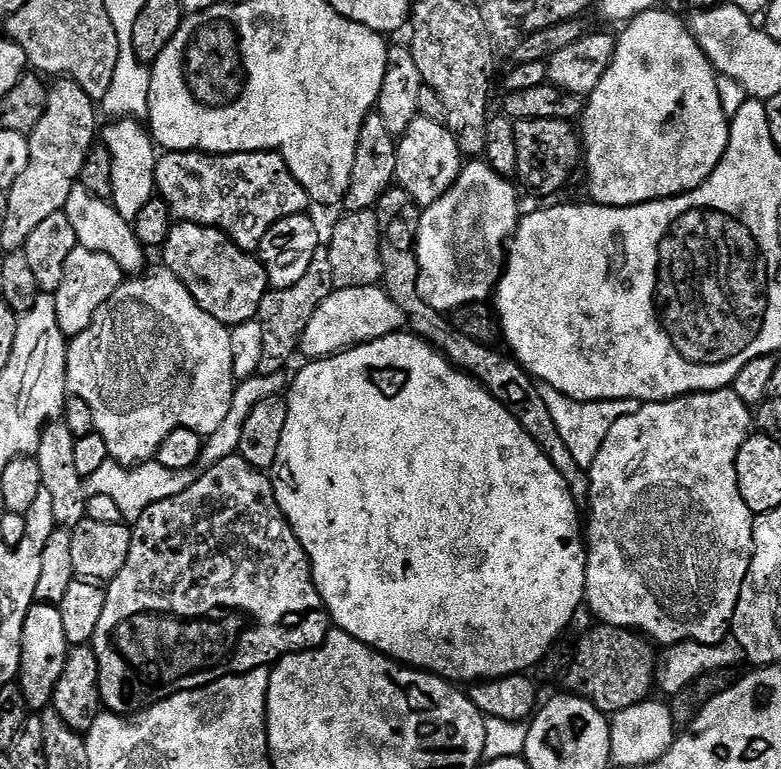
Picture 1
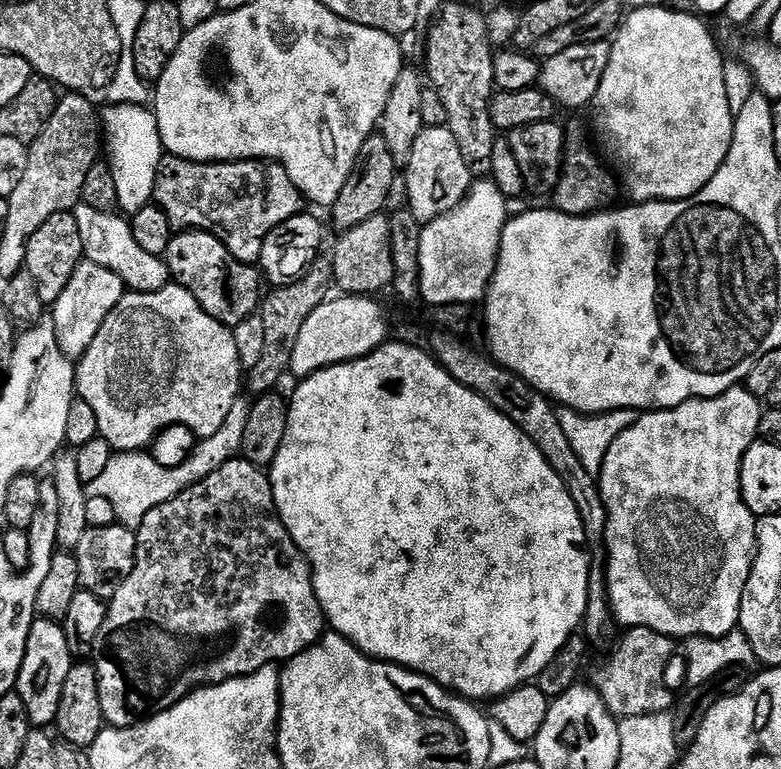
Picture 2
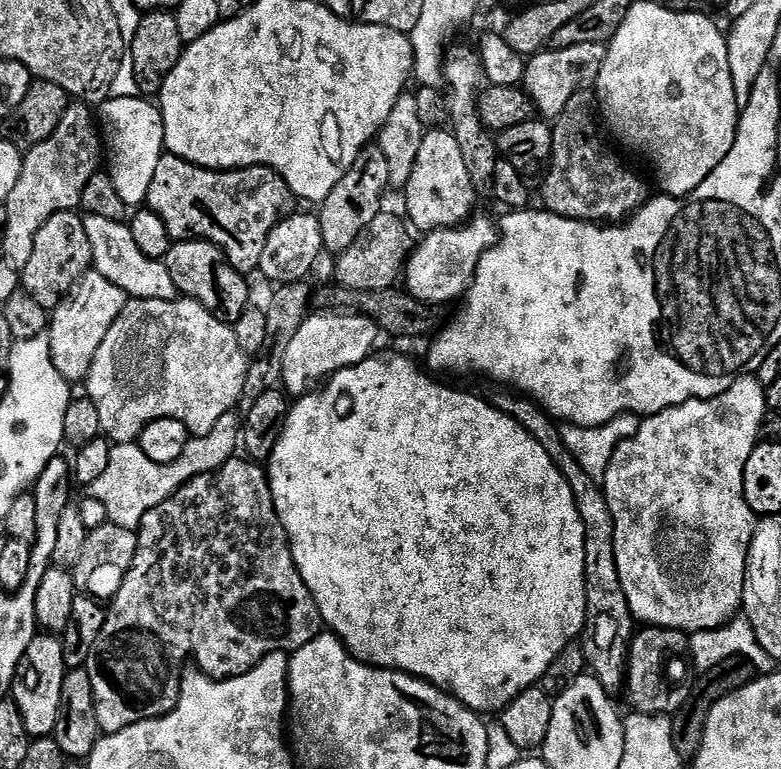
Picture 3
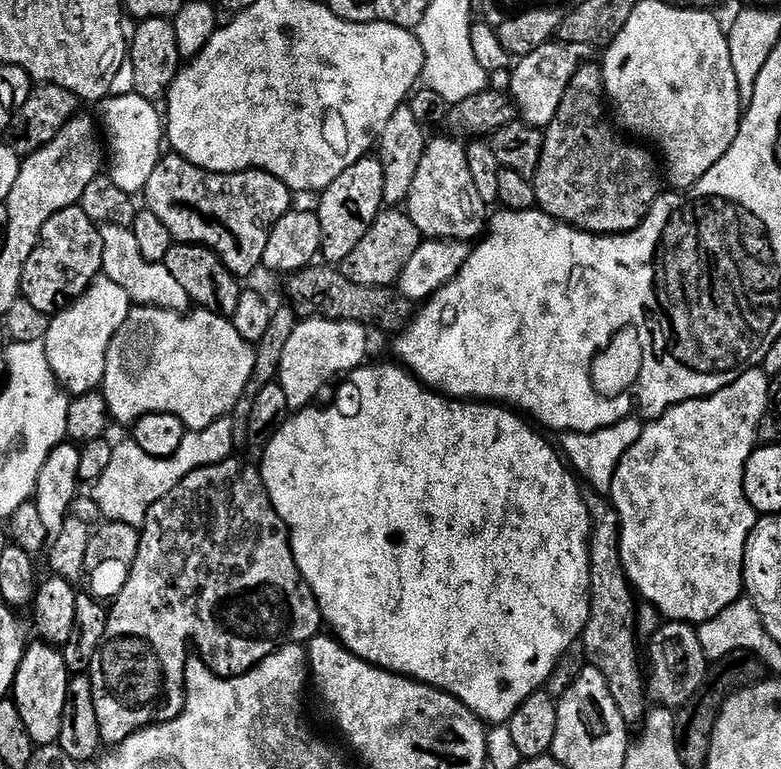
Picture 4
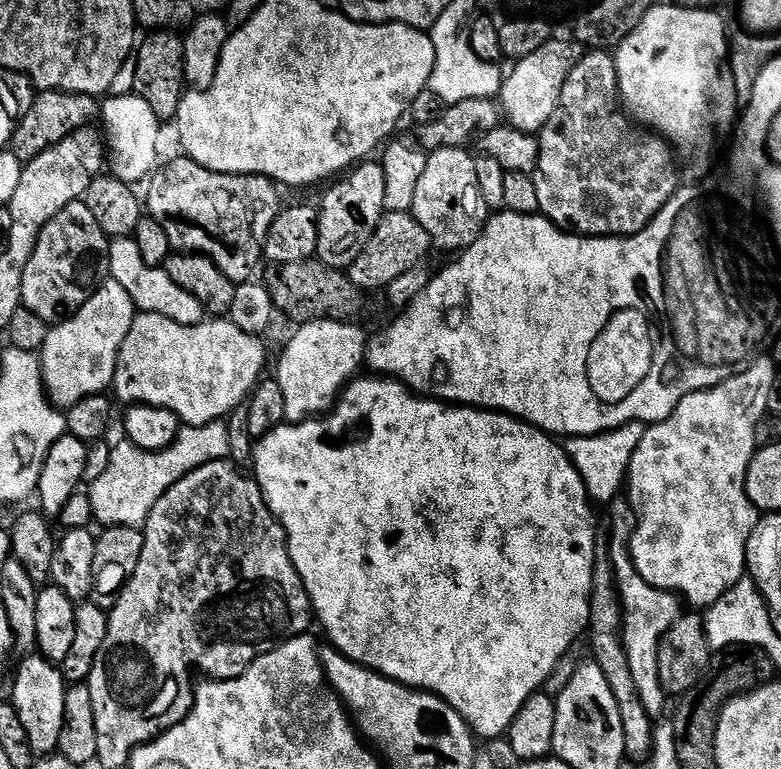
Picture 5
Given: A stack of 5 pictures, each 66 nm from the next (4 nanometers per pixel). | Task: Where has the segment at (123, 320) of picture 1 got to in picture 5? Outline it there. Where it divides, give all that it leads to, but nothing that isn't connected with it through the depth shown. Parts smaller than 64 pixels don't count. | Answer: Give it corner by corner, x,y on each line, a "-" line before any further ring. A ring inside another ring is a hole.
140,312
116,353
116,373
111,391
116,392
124,406
149,404
168,408
185,425
209,424
227,417
236,407
243,405
265,375
264,342
259,336
238,330
228,318
206,318
201,324
179,324
170,318
162,318
162,314

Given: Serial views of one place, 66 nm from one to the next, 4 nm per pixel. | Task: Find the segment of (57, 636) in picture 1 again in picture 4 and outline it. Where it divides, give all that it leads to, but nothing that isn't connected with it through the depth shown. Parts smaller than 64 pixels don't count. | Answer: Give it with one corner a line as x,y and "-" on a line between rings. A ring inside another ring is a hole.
32,642
25,647
10,696
17,704
18,713
22,716
23,725
30,733
30,738
38,746
56,744
59,741
69,679
70,673
64,661
64,653
59,647
43,642

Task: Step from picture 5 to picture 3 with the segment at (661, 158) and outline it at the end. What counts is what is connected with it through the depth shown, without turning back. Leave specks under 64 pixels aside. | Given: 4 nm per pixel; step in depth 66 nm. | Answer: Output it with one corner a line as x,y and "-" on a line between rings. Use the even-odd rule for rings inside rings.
577,94
570,98
568,109
551,125
552,130
552,164
544,176
543,207
547,211
562,218
571,220
587,220
590,224
607,225
609,222
620,222
631,217
633,213
644,207
644,184
596,137
596,124
587,112
588,104
583,95

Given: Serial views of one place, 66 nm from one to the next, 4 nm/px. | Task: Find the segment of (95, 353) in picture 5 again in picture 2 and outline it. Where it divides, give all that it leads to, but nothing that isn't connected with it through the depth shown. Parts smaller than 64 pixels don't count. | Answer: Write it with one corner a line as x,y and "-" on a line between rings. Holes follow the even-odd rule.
87,258
80,261
80,265
74,270
66,290
51,305
50,319
54,322
56,337
60,348
70,358
79,358
94,342
94,334
102,330
102,322
106,322
106,314
122,302
126,289
122,278
114,274
114,270
106,270
106,266
100,266
90,262

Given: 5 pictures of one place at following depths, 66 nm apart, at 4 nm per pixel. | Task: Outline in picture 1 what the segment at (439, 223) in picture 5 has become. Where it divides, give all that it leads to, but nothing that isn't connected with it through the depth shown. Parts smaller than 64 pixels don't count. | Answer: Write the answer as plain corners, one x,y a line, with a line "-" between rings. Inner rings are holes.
417,116
416,120
398,138
396,145
398,166
395,183
405,188
419,204
421,209
438,202
451,190
460,176
462,157
458,150
458,142
454,142
454,134
450,134
448,125
439,124
425,116

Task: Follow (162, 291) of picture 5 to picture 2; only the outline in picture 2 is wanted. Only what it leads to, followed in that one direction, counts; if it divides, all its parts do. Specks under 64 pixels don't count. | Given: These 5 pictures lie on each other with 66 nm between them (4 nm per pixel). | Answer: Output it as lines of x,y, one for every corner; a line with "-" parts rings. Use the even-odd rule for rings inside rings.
83,202
76,205
74,215
78,222
78,234
82,234
82,246
87,260
100,266
106,266
106,270
114,270
114,274
118,274
118,278
122,278
125,289
133,292
153,292
155,288
165,288
170,283
167,263
159,256
146,254
146,250
142,250
142,246
138,246
132,225
123,215
116,212
99,212
94,210
94,206

